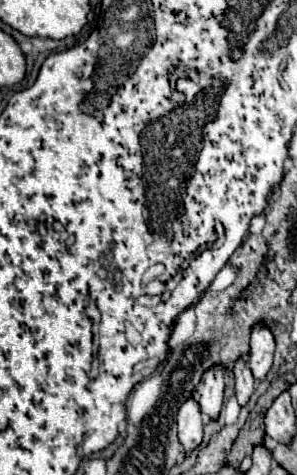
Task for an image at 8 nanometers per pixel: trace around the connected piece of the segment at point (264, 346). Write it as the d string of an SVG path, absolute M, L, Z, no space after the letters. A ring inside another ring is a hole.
M255 322L251 326L251 350L247 364L253 370L255 380L263 380L273 364L273 350L275 350L275 338L271 328L265 322Z

